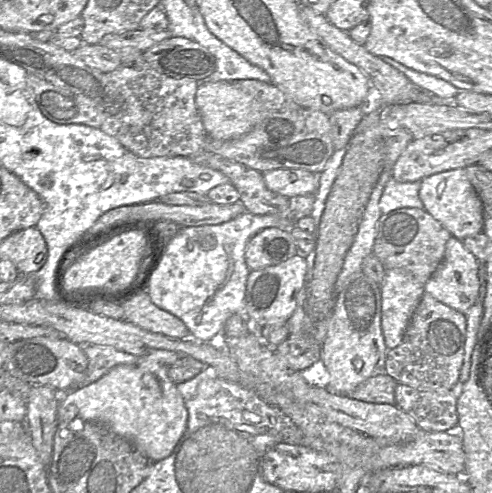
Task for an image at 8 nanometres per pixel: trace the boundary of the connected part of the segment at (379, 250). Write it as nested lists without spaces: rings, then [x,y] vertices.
[[[400,208],[381,215],[373,253],[386,270],[403,269],[425,284],[444,259],[450,232],[426,210]]]

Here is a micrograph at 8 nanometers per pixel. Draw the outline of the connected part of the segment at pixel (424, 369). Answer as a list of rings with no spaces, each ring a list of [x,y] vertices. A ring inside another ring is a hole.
[[[424,293],[402,342],[388,350],[384,370],[397,383],[419,390],[455,390],[463,361],[466,335],[465,315]]]

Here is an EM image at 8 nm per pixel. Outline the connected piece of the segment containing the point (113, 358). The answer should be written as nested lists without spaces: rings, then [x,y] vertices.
[[[94,344],[80,346],[88,358],[88,367],[85,381],[79,387],[97,381],[117,365],[136,364],[139,361],[138,356],[119,351],[111,346]]]

